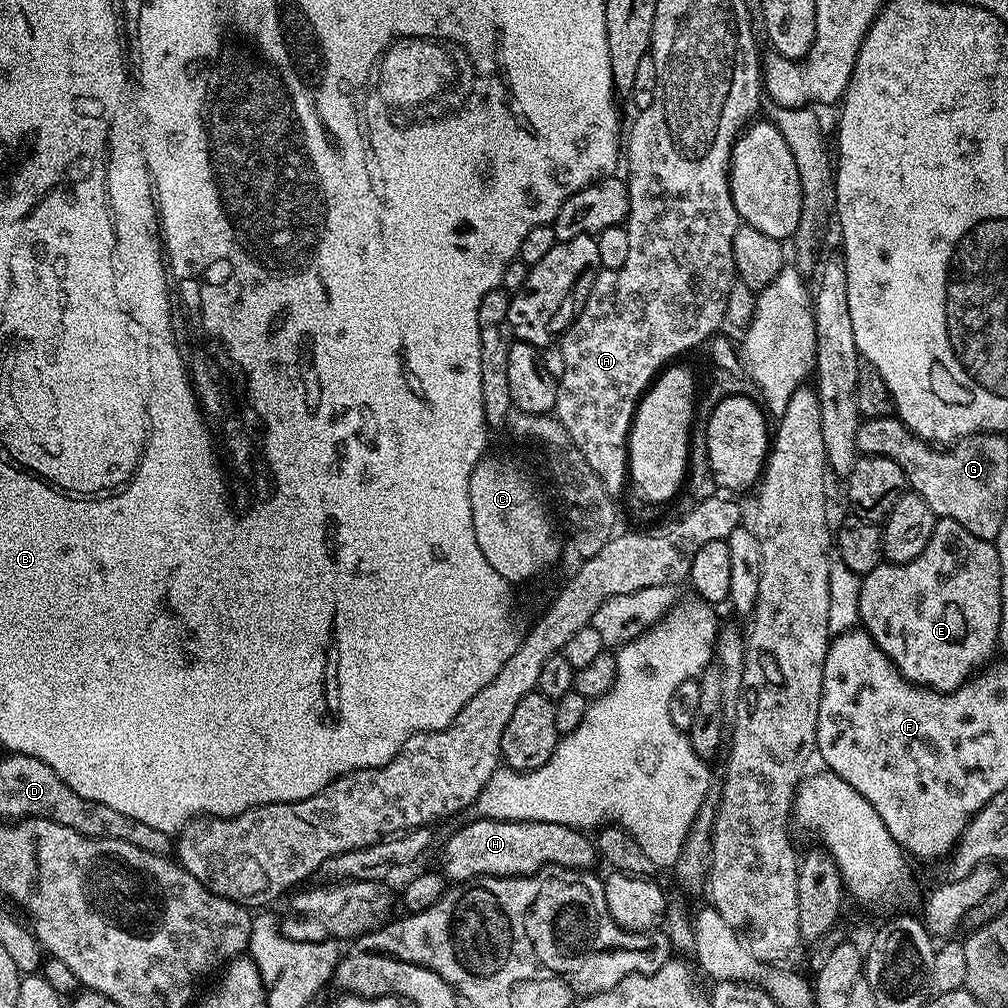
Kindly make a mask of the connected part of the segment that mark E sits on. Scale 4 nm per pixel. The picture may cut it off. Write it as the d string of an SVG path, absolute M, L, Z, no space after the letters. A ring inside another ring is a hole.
M937 519L934 534L930 534L930 542L926 542L926 550L918 558L905 564L881 562L862 577L858 610L863 631L910 683L936 692L953 692L998 652L1002 578L996 545L970 534L958 522Z

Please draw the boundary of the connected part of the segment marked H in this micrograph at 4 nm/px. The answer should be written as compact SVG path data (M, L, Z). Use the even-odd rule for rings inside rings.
M475 819L462 825L440 852L438 868L449 882L475 880L478 876L532 876L551 864L588 870L598 860L593 837L579 828L537 820Z

